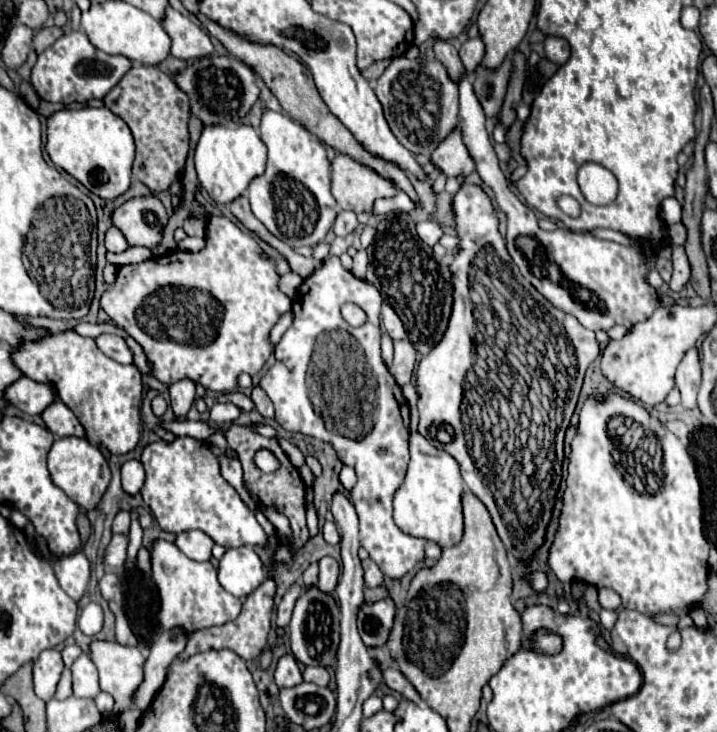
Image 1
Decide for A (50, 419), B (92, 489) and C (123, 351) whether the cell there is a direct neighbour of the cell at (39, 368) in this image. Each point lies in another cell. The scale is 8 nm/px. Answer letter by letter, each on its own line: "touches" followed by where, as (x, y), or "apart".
A: touches (74, 415)
B: touches (94, 445)
C: touches (110, 356)

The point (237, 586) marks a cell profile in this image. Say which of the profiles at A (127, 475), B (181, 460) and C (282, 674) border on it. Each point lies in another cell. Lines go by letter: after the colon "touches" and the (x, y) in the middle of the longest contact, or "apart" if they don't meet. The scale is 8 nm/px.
A: apart
B: touches (240, 546)
C: apart

